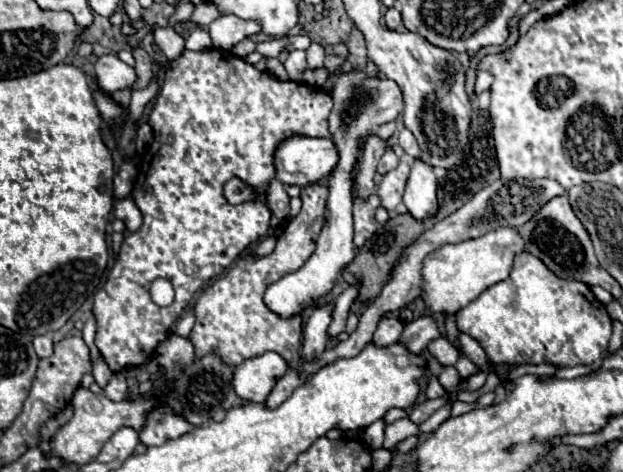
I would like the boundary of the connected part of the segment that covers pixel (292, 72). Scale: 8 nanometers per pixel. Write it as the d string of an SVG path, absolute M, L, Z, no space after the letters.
M292 50L284 62L284 68L290 76L290 80L302 80L302 72L306 70L306 52L302 50Z

